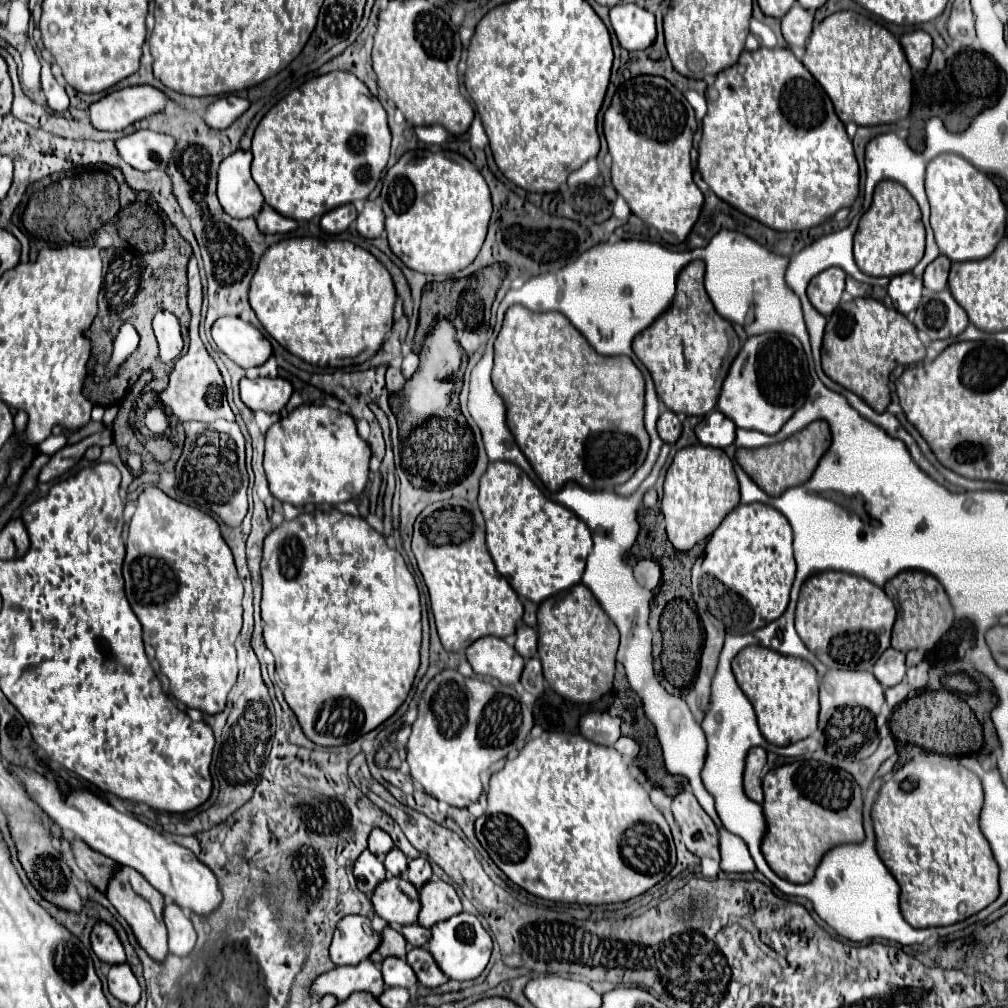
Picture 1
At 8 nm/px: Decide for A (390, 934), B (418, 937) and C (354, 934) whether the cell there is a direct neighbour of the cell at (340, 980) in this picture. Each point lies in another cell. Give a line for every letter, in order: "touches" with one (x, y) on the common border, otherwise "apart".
A: touches (373, 961)
B: apart
C: touches (355, 964)

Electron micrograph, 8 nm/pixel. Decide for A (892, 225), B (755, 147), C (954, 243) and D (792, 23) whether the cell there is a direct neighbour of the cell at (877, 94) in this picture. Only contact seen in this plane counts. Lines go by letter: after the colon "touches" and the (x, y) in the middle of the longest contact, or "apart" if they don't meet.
A: apart
B: touches (824, 92)
C: apart
D: touches (810, 34)

